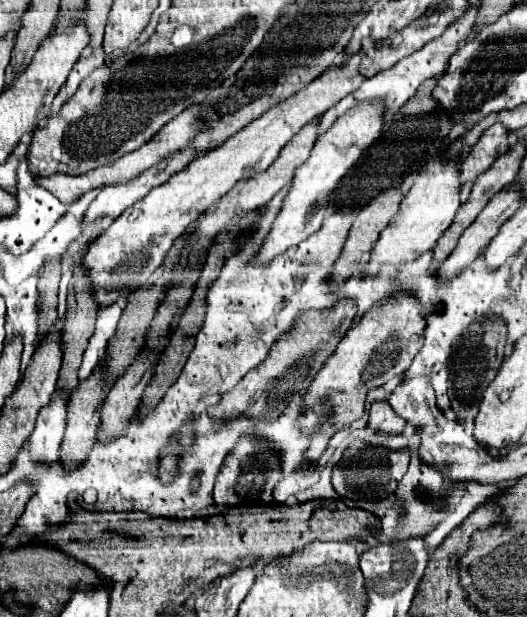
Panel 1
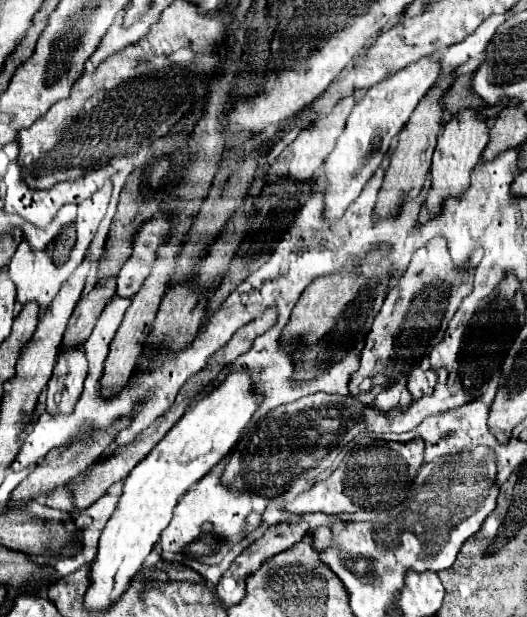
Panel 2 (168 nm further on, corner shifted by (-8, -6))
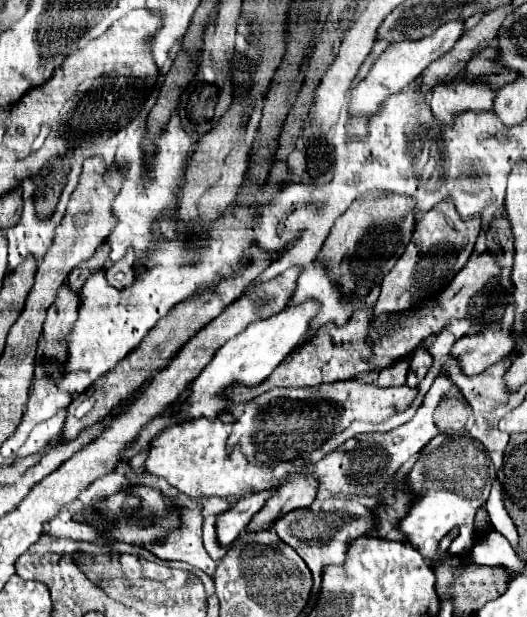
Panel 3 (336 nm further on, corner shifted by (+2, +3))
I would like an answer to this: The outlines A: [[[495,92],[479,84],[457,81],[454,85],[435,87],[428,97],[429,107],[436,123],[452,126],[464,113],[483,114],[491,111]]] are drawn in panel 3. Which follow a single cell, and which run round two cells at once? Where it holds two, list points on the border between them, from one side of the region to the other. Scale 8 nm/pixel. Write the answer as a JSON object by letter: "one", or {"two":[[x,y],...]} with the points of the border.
{"A":"one"}

